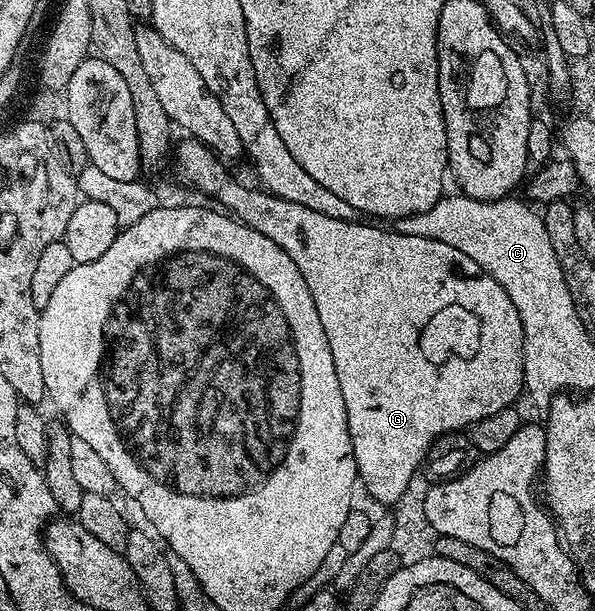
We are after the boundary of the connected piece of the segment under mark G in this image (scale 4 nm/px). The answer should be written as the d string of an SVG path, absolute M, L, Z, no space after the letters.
M184 139L180 150L176 153L176 161L180 164L179 180L185 186L204 193L221 210L227 211L246 227L254 227L254 231L262 231L266 239L274 239L290 259L294 259L294 267L302 271L302 279L306 279L306 287L310 287L310 299L314 299L314 307L318 307L318 319L322 319L322 331L326 331L326 343L330 343L330 356L334 359L334 375L338 375L338 387L342 389L342 403L346 405L346 423L350 431L350 443L356 460L356 475L362 489L365 489L376 501L381 501L387 507L396 504L406 490L406 485L412 476L421 472L424 456L428 448L444 433L459 433L477 425L490 415L498 415L498 411L513 408L516 400L522 397L524 387L524 352L522 343L522 319L510 303L510 295L502 291L502 287L470 255L462 255L454 247L444 247L438 239L422 239L418 235L402 235L391 228L379 229L379 224L360 225L349 223L342 219L330 219L330 215L318 215L318 211L310 211L310 207L302 207L302 203L290 203L268 192L263 187L247 189L240 181L235 181L228 174L223 160L217 157L208 146L195 139Z

